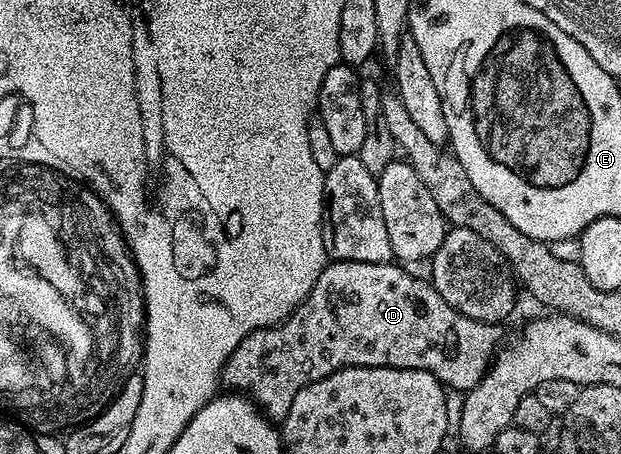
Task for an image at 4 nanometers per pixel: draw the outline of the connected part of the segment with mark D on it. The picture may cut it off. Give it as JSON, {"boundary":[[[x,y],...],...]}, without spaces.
{"boundary":[[[331,260],[291,317],[273,329],[257,329],[243,339],[227,359],[221,380],[234,388],[231,390],[248,395],[249,400],[274,423],[286,418],[288,407],[292,407],[292,399],[296,399],[300,390],[348,367],[387,365],[393,369],[423,369],[451,390],[469,391],[476,387],[500,348],[499,326],[466,318],[440,297],[429,280],[421,281],[406,269],[409,268],[398,263]]]}

